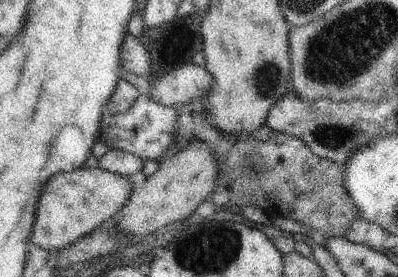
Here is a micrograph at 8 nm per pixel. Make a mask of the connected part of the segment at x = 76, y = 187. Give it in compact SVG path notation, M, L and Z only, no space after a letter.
M97 166L97 168L79 168L73 172L63 172L47 180L41 188L41 198L37 202L37 218L33 230L33 244L45 250L65 248L94 232L104 223L110 222L120 208L128 202L133 184L129 176L113 174Z

